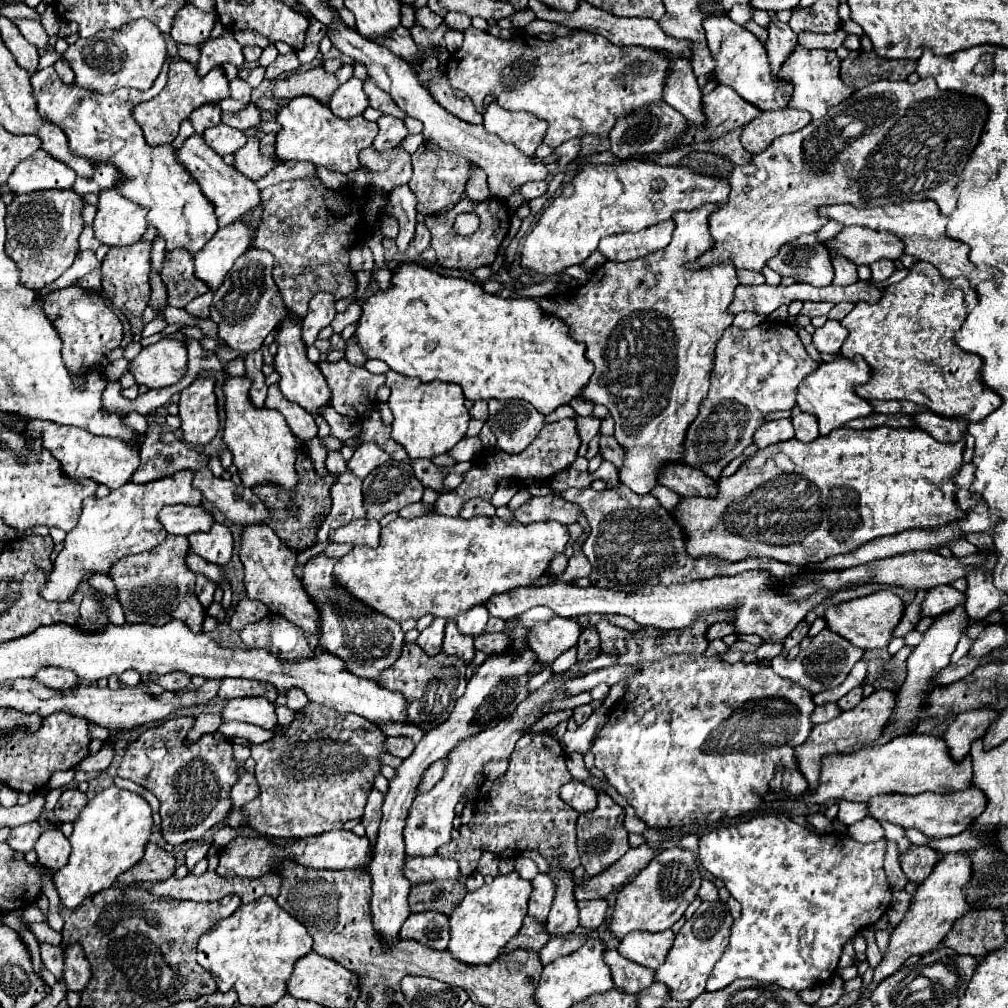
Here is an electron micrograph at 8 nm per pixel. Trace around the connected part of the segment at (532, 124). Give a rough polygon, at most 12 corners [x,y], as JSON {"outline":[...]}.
{"outline":[[492,102],[484,128],[532,156],[548,124],[530,112]]}

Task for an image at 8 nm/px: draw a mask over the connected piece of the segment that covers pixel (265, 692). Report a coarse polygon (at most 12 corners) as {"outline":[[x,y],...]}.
{"outline":[[244,678],[222,680],[218,698],[266,696],[276,702],[272,684]]}

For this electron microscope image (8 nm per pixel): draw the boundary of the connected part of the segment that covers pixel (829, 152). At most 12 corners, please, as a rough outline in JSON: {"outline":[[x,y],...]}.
{"outline":[[880,80],[730,174],[690,268],[762,270],[824,204],[934,200],[988,108]]}

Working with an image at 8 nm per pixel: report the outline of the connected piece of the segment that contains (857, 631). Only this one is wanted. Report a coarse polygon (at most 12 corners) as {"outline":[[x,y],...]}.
{"outline":[[890,590],[828,606],[826,626],[862,650],[902,618]]}

